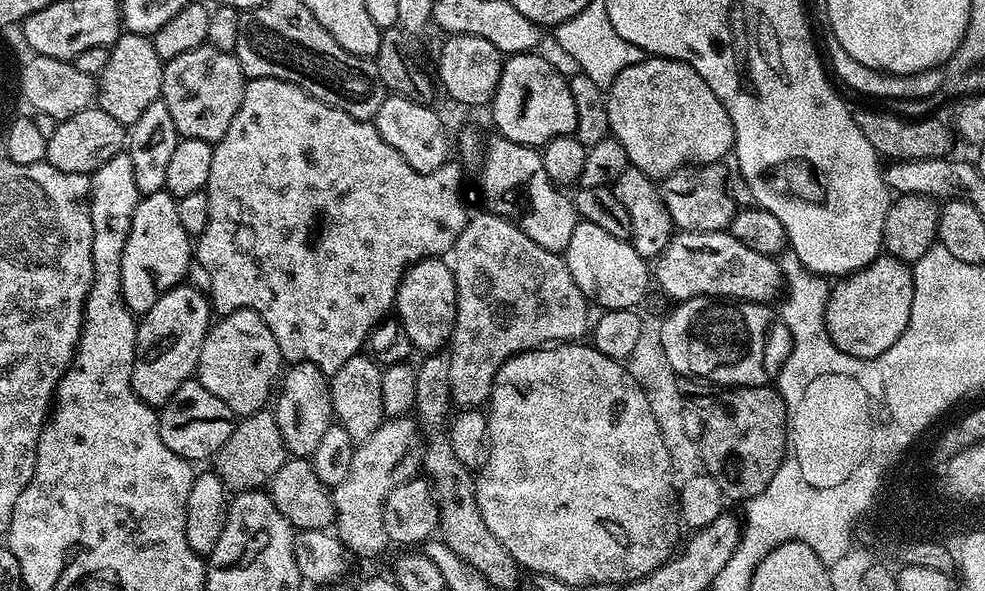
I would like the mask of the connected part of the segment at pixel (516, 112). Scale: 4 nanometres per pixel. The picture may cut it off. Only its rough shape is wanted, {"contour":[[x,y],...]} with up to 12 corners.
{"contour":[[535,51],[509,55],[495,131],[539,149],[576,130],[574,94]]}

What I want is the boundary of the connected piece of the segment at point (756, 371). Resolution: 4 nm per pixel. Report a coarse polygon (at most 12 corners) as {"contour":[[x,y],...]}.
{"contour":[[681,300],[658,331],[681,377],[768,386],[792,349],[767,303]]}

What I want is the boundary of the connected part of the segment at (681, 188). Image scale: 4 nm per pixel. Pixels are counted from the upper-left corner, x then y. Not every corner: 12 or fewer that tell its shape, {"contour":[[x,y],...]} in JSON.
{"contour":[[719,163],[659,181],[682,232],[731,229],[738,203]]}

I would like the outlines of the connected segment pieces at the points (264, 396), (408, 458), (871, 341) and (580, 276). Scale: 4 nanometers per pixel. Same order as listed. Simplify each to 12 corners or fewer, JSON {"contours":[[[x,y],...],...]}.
{"contours":[[[254,310],[220,316],[195,379],[237,417],[269,403],[280,347]],[[385,419],[331,489],[353,557],[390,543],[384,503],[421,471],[415,419]],[[881,254],[837,279],[826,330],[869,360],[910,322],[911,267]],[[580,220],[562,255],[604,310],[641,307],[650,264]]]}

